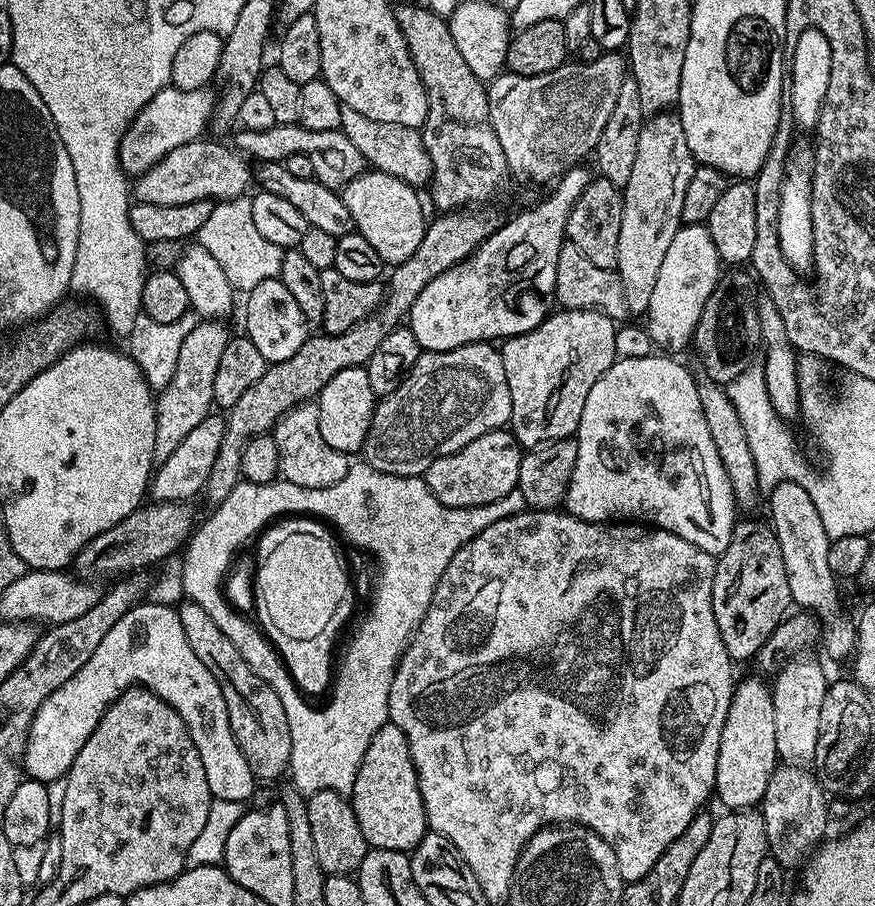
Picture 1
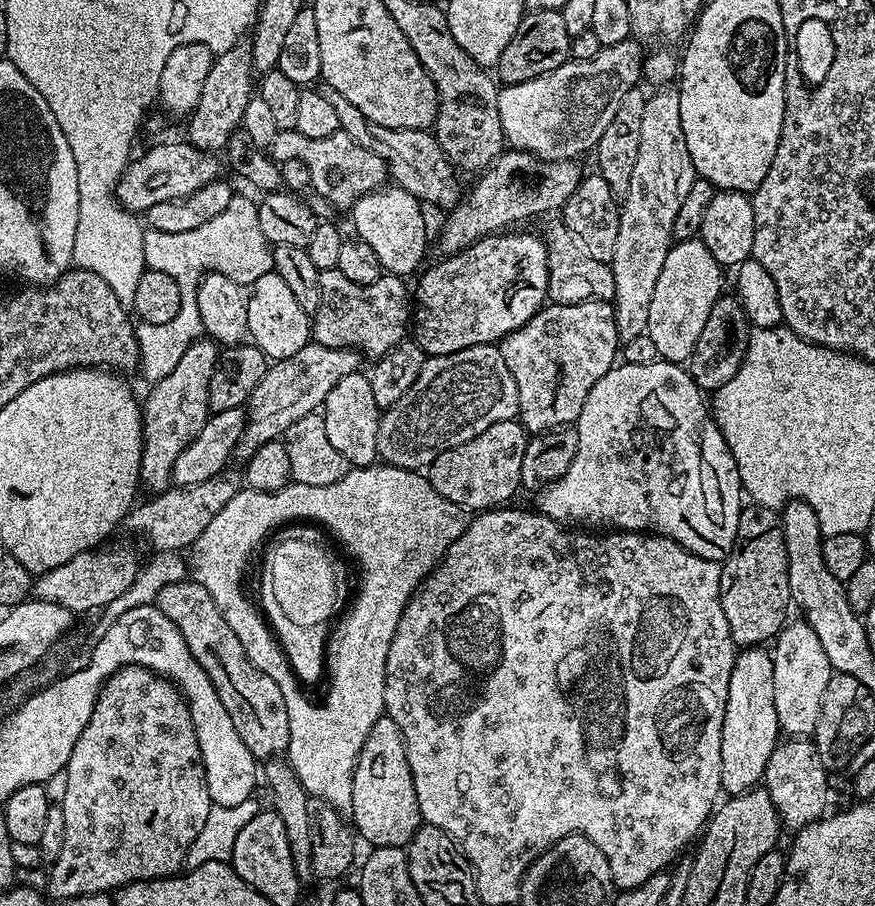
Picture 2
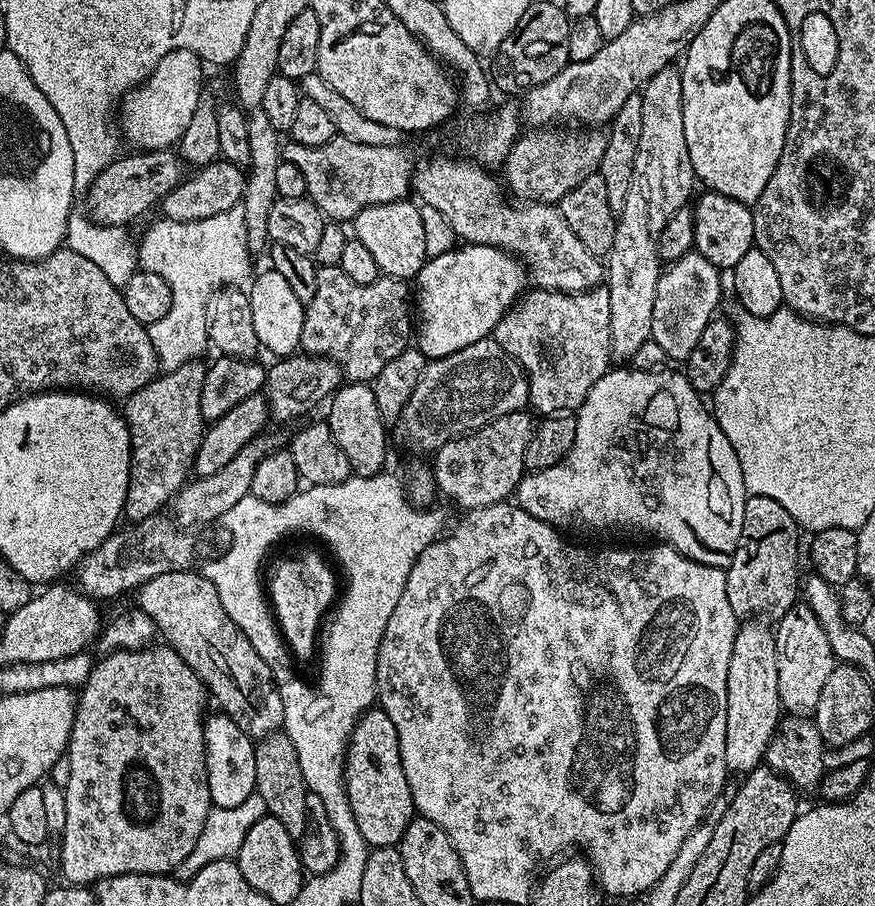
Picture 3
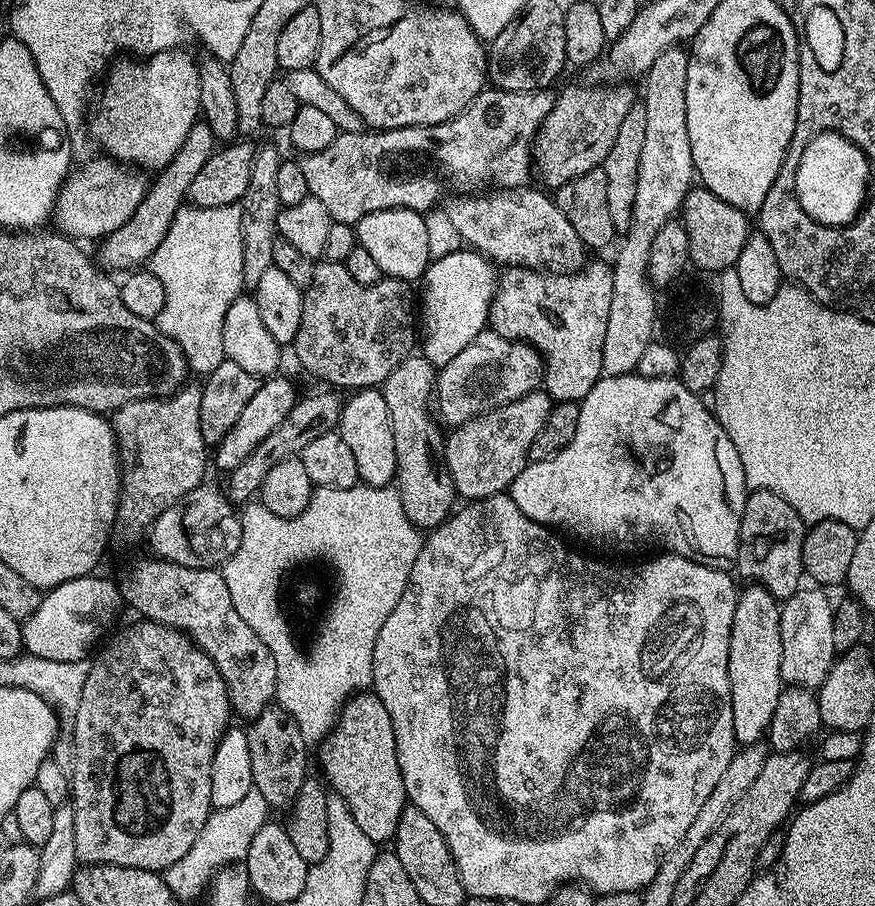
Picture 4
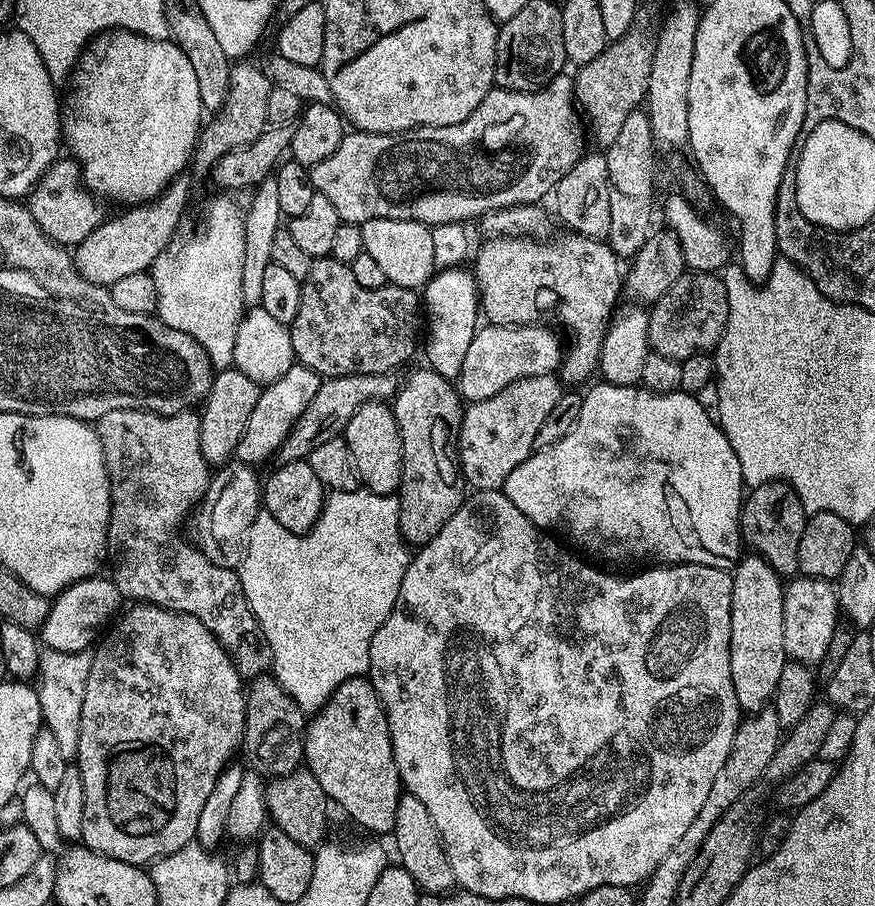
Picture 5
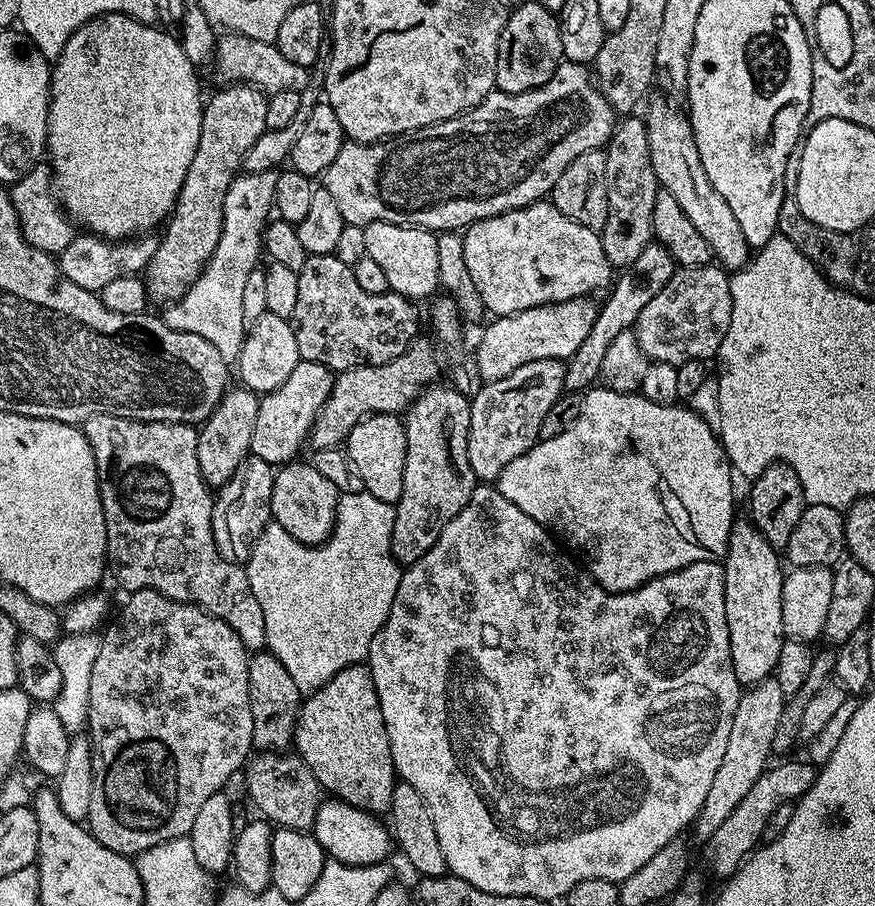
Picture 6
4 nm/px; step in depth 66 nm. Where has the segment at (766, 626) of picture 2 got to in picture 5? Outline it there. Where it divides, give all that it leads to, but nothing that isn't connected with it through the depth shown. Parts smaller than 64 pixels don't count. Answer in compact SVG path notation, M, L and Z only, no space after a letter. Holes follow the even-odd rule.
M770 480L759 484L743 497L740 506L740 535L743 543L748 544L753 553L773 568L781 578L792 578L798 572L798 542L806 513L796 491L783 480Z

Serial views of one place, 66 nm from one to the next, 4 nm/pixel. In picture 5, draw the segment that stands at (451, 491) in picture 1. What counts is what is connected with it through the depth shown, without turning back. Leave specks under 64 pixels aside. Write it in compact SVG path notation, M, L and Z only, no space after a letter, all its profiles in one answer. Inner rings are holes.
M555 375L522 378L506 390L498 390L494 398L476 400L464 410L458 437L460 475L465 485L478 492L494 492L503 489L506 478L536 448L538 430L558 402L562 384Z

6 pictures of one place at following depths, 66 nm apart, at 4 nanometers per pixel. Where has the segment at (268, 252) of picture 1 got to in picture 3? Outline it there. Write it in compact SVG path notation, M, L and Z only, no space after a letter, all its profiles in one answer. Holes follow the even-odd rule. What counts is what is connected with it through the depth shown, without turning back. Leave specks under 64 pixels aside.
M243 203L198 222L157 218L144 237L138 240L139 267L158 274L170 285L170 306L182 306L186 312L196 314L202 312L202 306L209 306L216 293L225 286L239 285L239 280L247 281L253 271L252 260L254 256L248 251Z

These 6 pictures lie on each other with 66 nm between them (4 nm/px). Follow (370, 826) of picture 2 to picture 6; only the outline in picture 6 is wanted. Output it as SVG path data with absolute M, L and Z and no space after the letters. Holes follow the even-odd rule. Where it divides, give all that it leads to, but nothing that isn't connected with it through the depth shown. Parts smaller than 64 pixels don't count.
M359 663L343 668L338 674L334 674L334 678L330 678L330 682L323 684L318 691L311 693L301 703L300 713L296 715L294 752L306 762L306 766L310 766L314 778L325 793L350 806L360 808L363 812L387 813L390 794L398 782L398 777L390 754L386 726L382 722L382 710L374 678L367 666Z

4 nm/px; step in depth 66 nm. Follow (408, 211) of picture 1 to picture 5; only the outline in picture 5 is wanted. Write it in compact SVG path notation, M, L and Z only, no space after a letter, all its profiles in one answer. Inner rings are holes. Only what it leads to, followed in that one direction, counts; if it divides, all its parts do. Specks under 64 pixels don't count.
M374 218L360 225L360 229L364 251L370 254L370 258L375 258L378 266L386 274L389 284L420 290L437 271L431 238L432 228L429 225L413 220Z

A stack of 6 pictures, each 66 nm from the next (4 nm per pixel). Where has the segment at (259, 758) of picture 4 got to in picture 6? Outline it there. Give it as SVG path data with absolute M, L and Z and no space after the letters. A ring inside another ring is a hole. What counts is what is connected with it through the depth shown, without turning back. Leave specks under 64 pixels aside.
M256 650L251 653L248 661L248 685L250 686L250 715L254 718L254 738L252 739L253 749L260 752L283 753L284 748L293 743L296 730L296 715L300 713L302 694L298 686L294 686L294 678L286 671L286 666L278 662L273 652L267 650Z

